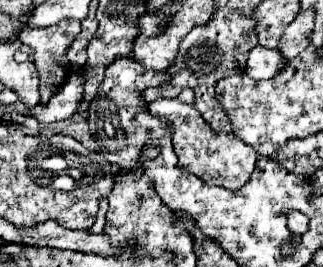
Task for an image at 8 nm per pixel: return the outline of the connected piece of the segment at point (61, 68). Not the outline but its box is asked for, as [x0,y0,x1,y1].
[20,18,80,106]

